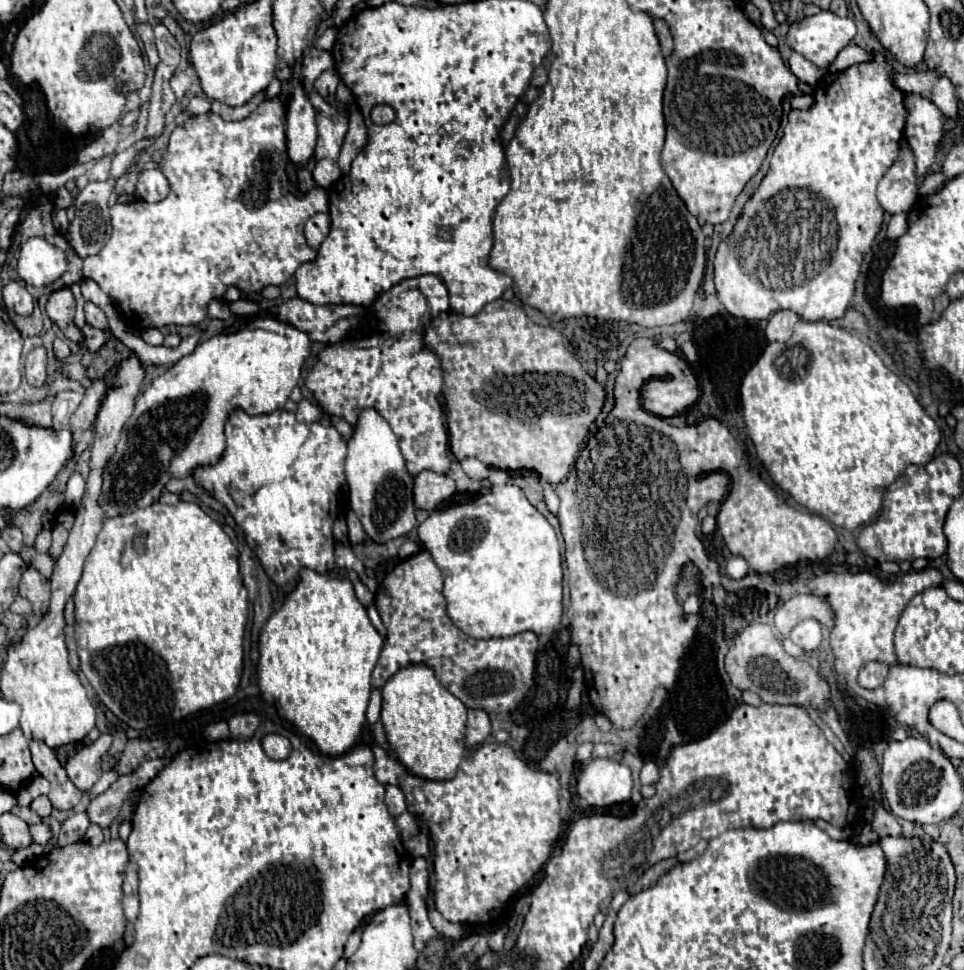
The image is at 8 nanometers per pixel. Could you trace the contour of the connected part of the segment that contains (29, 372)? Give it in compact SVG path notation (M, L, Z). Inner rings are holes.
M44 347L34 349L26 357L26 379L28 379L30 385L46 383L46 365L48 365L48 357L46 357L46 349Z

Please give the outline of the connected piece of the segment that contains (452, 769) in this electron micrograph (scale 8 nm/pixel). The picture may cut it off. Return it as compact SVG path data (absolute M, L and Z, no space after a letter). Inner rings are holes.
M412 665L400 669L384 683L380 721L392 751L412 775L430 781L446 781L456 775L464 759L466 707L440 685L430 667Z

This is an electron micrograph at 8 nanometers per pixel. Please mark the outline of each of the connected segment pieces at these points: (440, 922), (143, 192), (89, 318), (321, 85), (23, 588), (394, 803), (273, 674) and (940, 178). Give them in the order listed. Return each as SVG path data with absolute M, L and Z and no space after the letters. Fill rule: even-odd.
M428 908L428 916L436 931L447 938L460 939L466 932L464 924L453 924L446 921L436 909Z
M142 169L138 175L138 185L136 185L136 197L144 199L148 203L162 201L170 193L168 179L160 169Z
M86 301L84 305L84 313L86 313L86 323L96 327L96 329L108 329L108 321L106 321L106 315L100 307L96 307L94 303Z
M326 69L324 73L320 73L320 77L314 81L314 89L322 95L322 97L328 97L336 91L340 79L338 79L338 73L334 69Z
M36 569L24 571L20 579L18 593L26 597L32 603L34 617L44 617L48 613L48 603L50 603L50 581L38 573Z
M388 785L386 787L386 799L384 799L386 807L388 807L388 813L392 817L398 817L400 813L406 811L406 799L404 799L404 793L400 791L400 787L394 787L394 785Z
M302 569L298 587L262 627L258 687L264 701L272 703L282 719L290 721L302 735L310 737L322 753L342 755L354 745L366 721L372 669L376 667L380 651L382 637L372 627L362 603L356 599L350 579L336 573L320 575L312 569Z
M930 173L924 177L924 181L920 183L918 187L918 193L920 195L930 195L930 193L936 193L938 189L942 189L942 185L946 183L946 177L942 173Z

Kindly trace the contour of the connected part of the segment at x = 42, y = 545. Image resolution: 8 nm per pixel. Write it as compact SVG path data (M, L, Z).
M42 529L42 531L38 533L38 537L36 537L36 543L34 543L36 551L38 551L38 553L48 553L48 549L50 549L50 541L52 541L50 531L48 531L48 529Z

